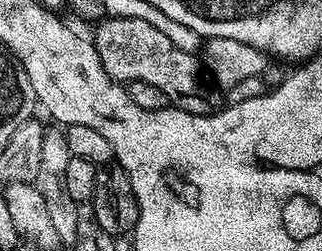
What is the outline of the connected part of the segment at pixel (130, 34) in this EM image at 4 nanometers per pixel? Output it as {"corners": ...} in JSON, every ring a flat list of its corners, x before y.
{"corners":[[107,16,93,30,92,41,100,56,100,64,104,64,104,72,108,72,108,76,112,76,115,82,152,84,160,88,164,96,168,96,170,106,176,110,193,114,215,114,222,109,223,91,208,81,199,55,176,48,163,32,147,21]]}

